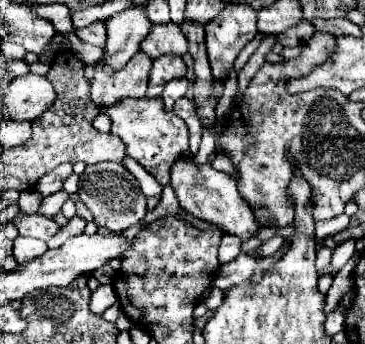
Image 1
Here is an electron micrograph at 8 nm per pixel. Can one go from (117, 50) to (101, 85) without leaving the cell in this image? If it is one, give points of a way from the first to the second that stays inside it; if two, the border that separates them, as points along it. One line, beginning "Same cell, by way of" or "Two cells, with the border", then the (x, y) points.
Two cells, with the border (98, 62), (101, 63), (104, 72), (113, 74), (122, 70), (122, 68), (125, 68), (126, 64), (128, 64), (128, 62), (140, 51)

